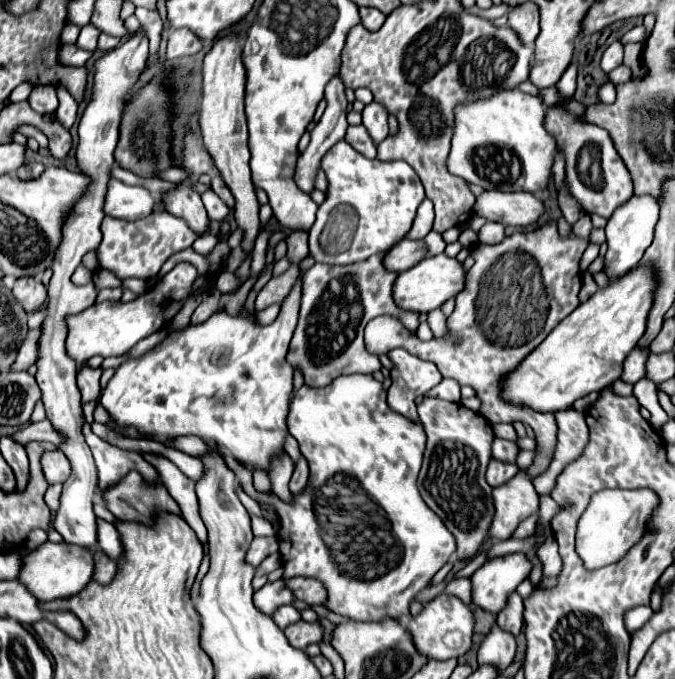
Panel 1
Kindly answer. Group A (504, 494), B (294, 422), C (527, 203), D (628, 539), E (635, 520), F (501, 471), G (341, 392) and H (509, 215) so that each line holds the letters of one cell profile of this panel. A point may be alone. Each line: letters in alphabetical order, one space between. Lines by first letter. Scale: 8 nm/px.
A
B G
C H
D E
F

